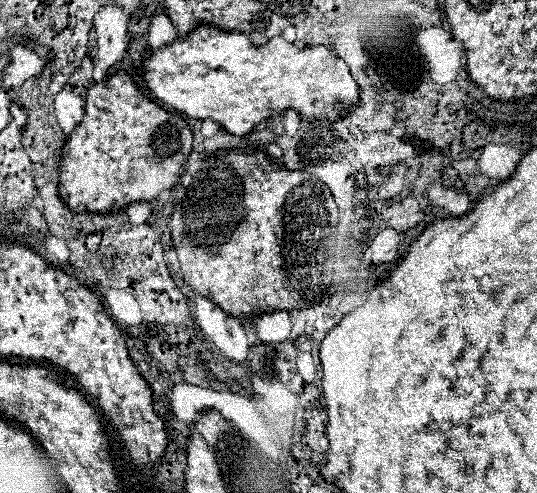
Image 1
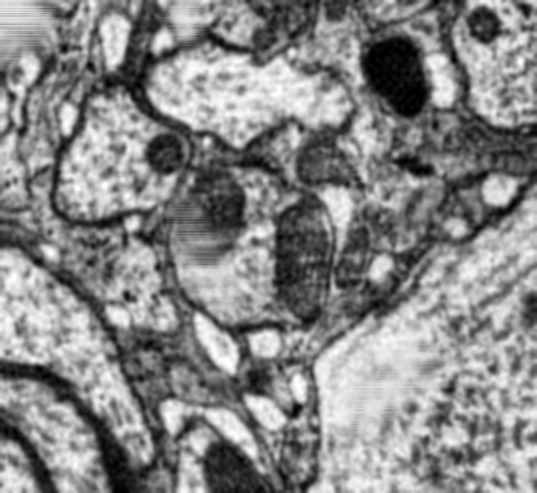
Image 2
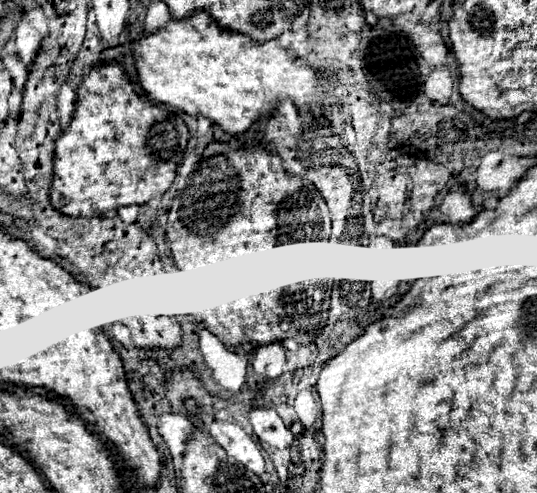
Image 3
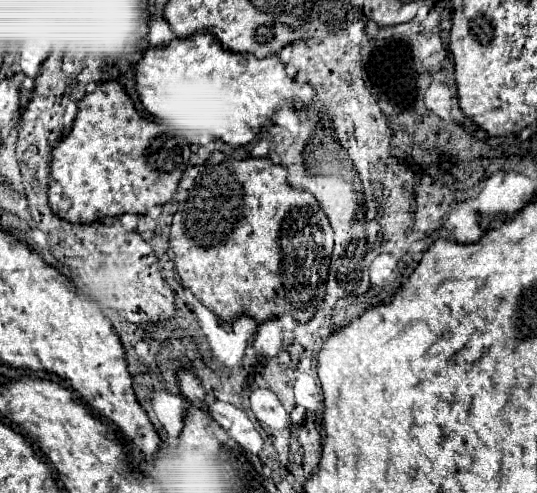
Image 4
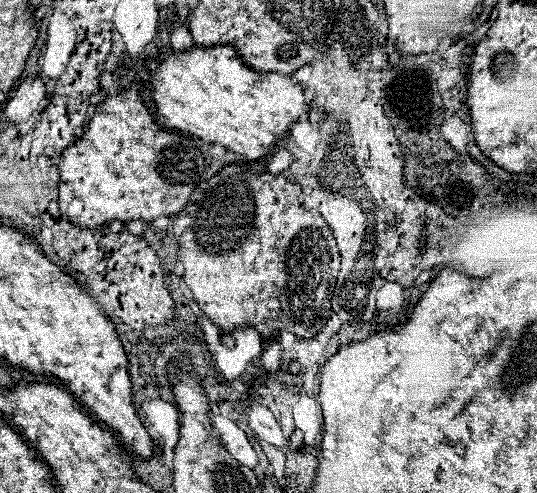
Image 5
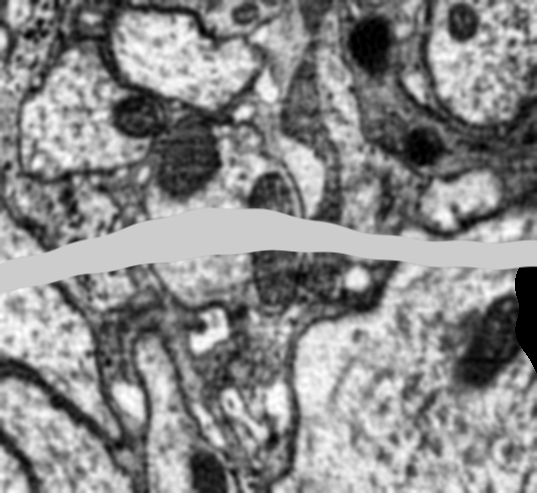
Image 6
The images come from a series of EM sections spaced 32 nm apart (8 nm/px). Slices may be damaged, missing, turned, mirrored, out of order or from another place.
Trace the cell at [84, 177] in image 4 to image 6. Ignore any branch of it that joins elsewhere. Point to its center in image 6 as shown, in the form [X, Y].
[85, 119]

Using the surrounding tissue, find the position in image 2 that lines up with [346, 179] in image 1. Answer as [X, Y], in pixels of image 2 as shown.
[344, 200]

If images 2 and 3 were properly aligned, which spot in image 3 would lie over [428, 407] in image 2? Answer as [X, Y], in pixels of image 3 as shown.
[430, 416]

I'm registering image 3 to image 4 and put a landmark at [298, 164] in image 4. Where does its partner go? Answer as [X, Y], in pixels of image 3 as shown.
[296, 151]

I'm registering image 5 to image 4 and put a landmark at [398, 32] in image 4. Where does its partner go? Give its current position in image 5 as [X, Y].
[421, 60]

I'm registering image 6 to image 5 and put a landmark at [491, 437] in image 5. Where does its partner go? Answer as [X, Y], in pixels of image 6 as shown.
[461, 426]

